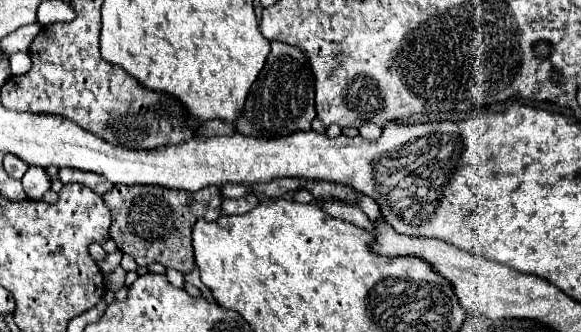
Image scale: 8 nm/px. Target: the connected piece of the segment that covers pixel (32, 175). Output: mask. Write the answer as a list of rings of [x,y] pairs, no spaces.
[[[32,166],[32,168],[28,168],[28,172],[22,178],[22,186],[30,200],[42,200],[42,196],[50,190],[52,180],[44,168]]]

